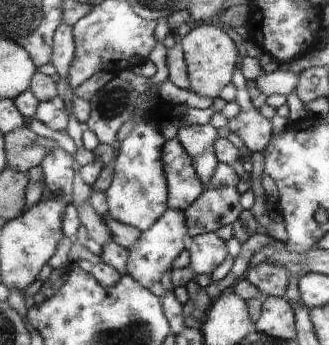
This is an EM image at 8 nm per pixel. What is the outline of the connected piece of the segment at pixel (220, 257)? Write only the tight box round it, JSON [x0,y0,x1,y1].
[187,232,227,276]

